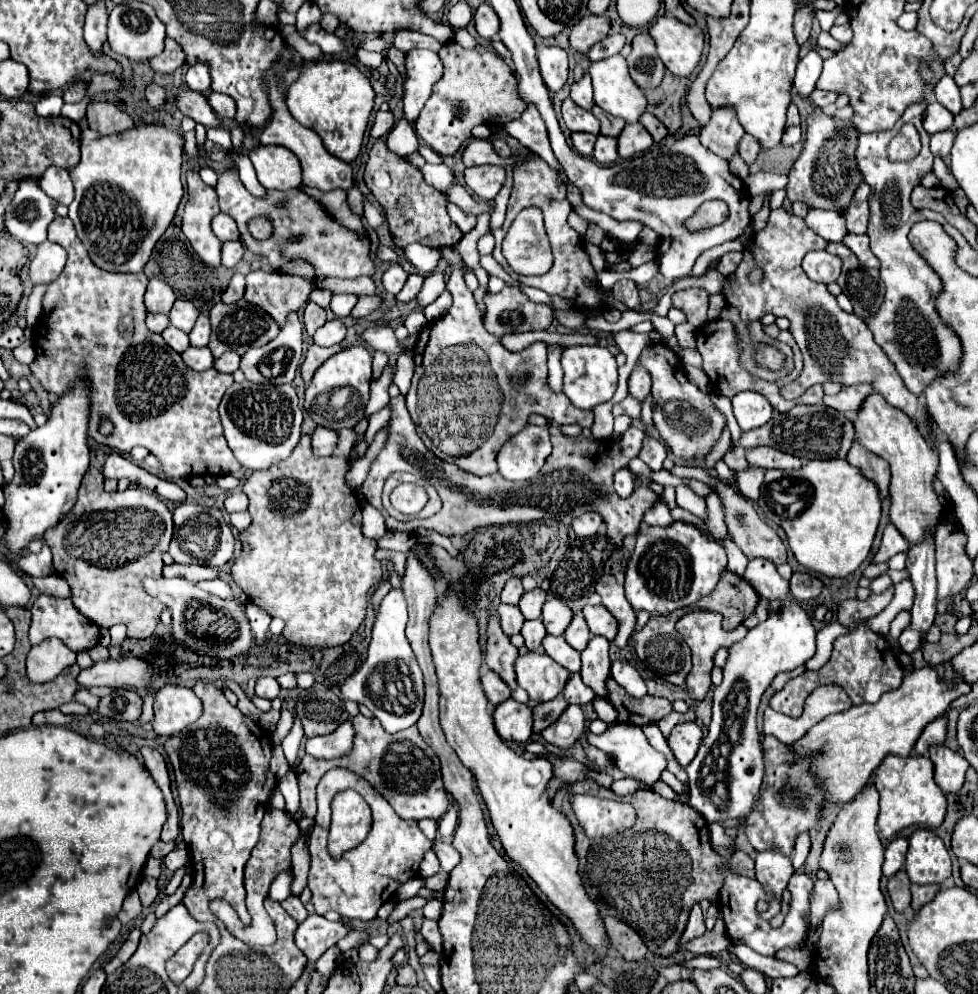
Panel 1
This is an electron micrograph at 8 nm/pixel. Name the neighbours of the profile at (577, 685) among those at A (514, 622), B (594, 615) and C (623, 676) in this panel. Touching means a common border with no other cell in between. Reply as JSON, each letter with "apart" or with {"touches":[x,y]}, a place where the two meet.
{"A":"apart","B":"apart","C":"apart"}

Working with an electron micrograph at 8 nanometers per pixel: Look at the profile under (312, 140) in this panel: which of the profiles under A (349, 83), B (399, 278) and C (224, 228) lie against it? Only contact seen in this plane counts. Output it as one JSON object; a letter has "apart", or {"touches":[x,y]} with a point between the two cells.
{"A":{"touches":[315,133]},"B":"apart","C":"apart"}

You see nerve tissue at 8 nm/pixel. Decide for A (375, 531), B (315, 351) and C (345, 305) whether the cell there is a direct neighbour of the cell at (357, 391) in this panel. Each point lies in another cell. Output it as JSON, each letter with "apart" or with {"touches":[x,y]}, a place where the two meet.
{"A":"apart","B":{"touches":[322,363]},"C":"apart"}

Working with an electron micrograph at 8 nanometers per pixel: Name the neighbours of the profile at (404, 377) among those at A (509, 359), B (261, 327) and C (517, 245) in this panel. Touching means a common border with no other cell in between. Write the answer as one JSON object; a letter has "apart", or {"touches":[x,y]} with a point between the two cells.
{"A":{"touches":[410,384]},"B":"apart","C":"apart"}

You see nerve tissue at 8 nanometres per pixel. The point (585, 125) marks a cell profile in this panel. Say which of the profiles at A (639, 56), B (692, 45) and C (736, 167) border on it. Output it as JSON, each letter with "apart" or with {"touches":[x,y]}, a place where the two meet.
{"A":"apart","B":"apart","C":"apart"}

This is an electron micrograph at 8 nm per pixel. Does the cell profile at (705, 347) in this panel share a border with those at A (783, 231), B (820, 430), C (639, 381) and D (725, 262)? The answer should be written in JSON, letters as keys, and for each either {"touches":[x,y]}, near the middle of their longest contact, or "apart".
{"A":{"touches":[793,381]},"B":{"touches":[795,406]},"C":"apart","D":"apart"}

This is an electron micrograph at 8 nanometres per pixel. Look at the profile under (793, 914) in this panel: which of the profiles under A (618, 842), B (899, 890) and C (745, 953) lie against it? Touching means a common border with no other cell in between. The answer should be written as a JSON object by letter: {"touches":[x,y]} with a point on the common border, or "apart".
{"A":{"touches":[730,872]},"B":"apart","C":{"touches":[753,950]}}

